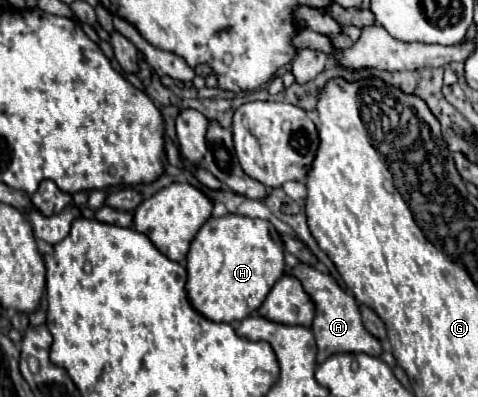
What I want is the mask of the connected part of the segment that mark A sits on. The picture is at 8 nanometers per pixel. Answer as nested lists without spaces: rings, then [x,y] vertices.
[[[298,262],[294,268],[290,268],[290,272],[294,278],[298,278],[306,290],[306,294],[310,296],[310,300],[314,302],[314,322],[312,322],[312,334],[316,338],[316,362],[324,362],[328,356],[338,354],[338,352],[364,352],[370,356],[380,356],[382,354],[382,344],[378,342],[378,338],[374,338],[362,324],[360,324],[360,312],[356,306],[354,296],[350,296],[348,292],[344,292],[336,280],[320,270],[316,270],[310,264],[302,264]]]

